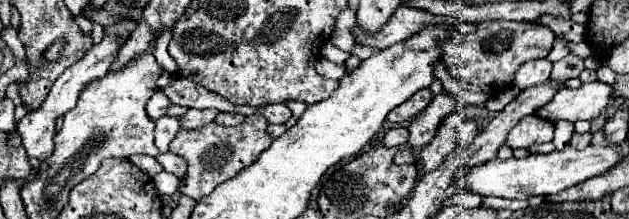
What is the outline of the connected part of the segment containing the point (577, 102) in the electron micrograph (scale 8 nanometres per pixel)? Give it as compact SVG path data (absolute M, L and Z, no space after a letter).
M602 82L582 84L578 90L562 88L546 106L538 108L536 114L552 124L556 124L558 120L572 124L578 120L594 120L610 104L610 96L612 86Z

